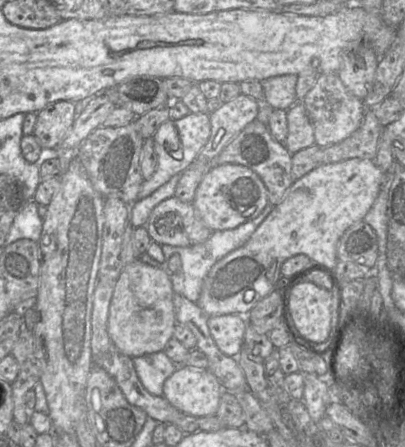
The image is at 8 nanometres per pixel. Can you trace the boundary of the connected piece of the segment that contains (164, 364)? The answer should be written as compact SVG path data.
M163 351L132 358L144 388L155 396L163 396L163 385L179 367Z

